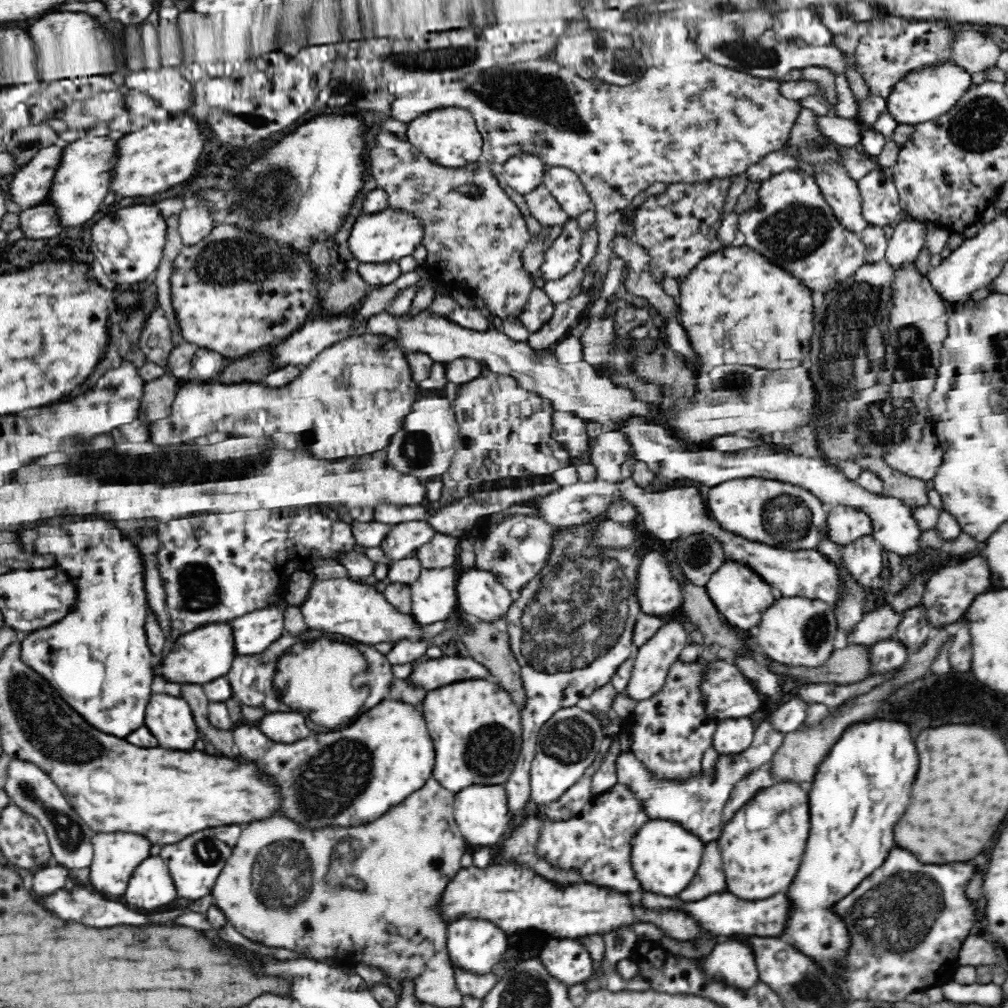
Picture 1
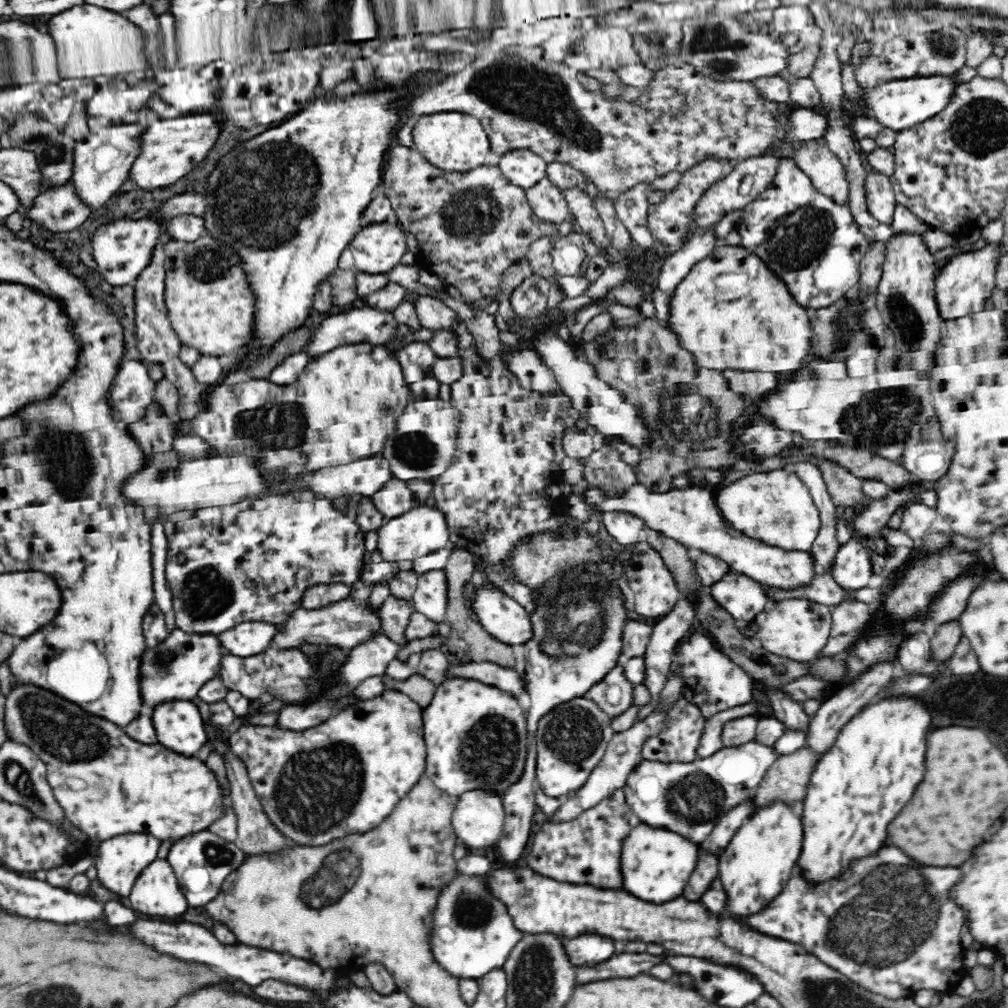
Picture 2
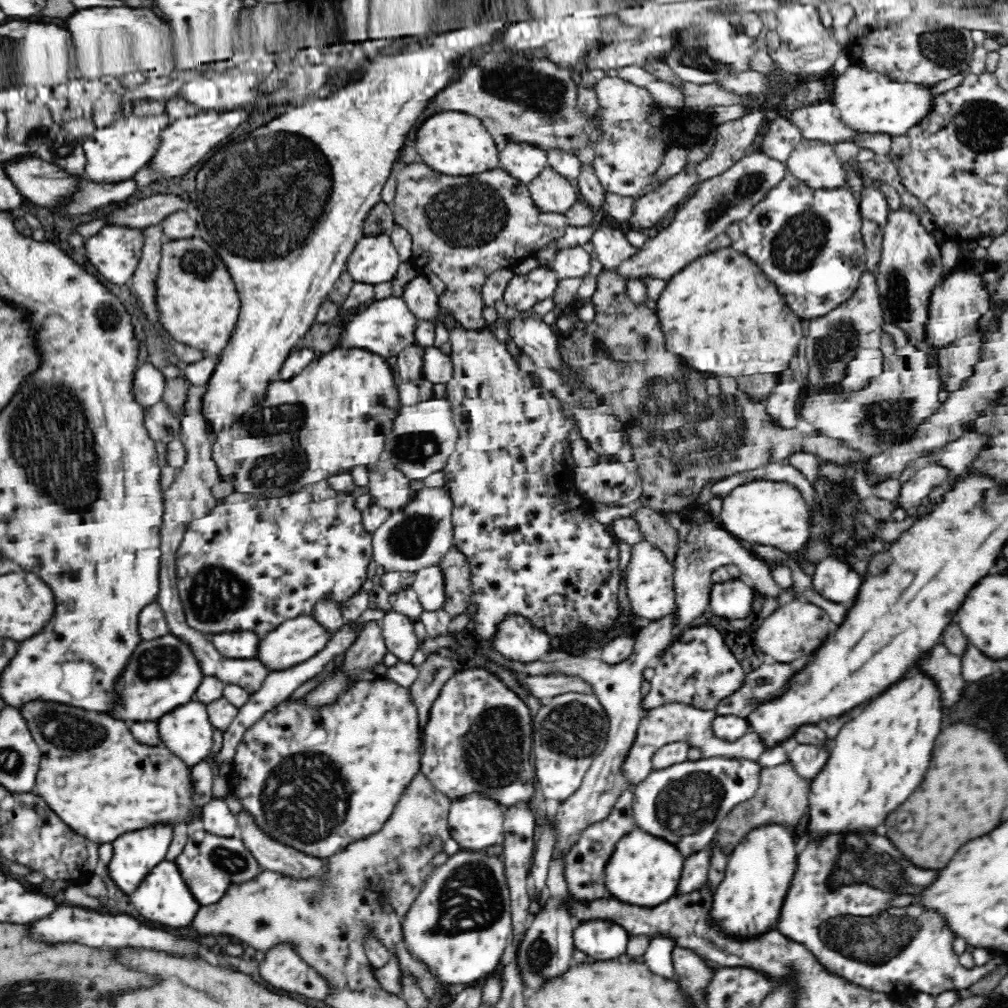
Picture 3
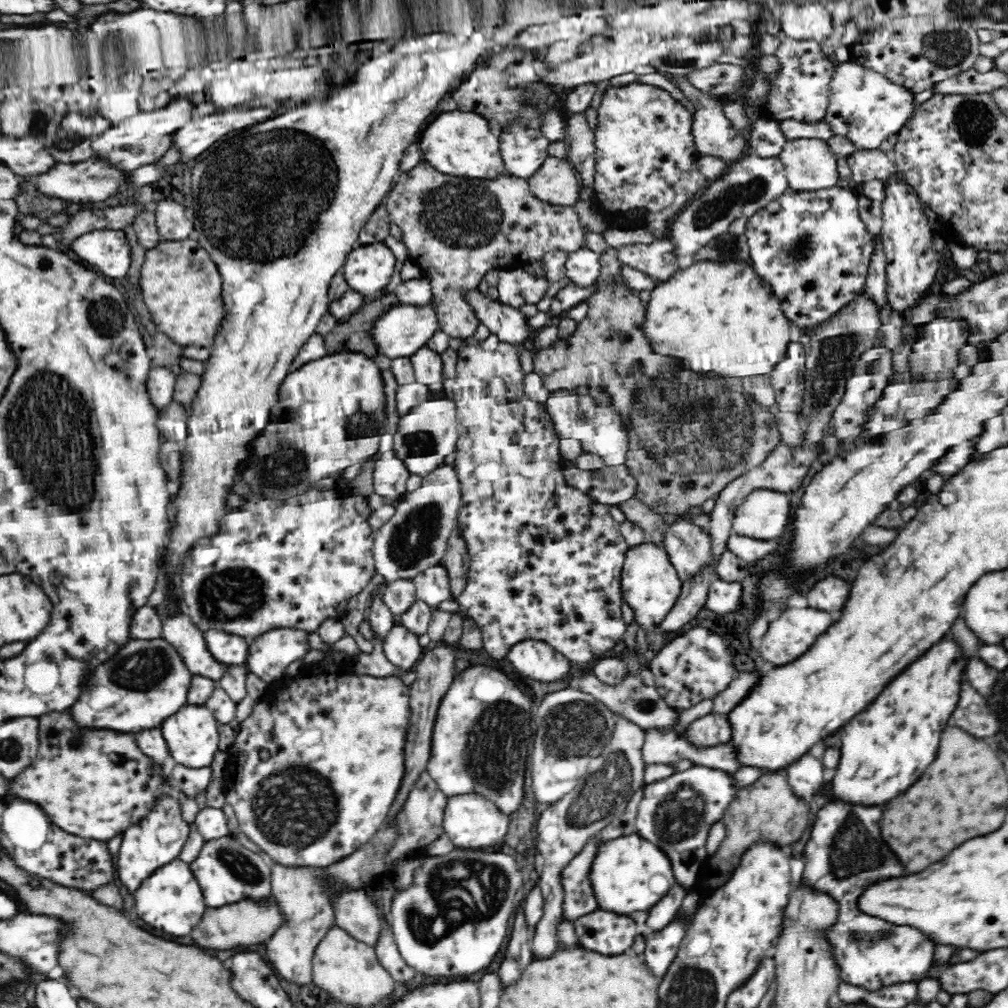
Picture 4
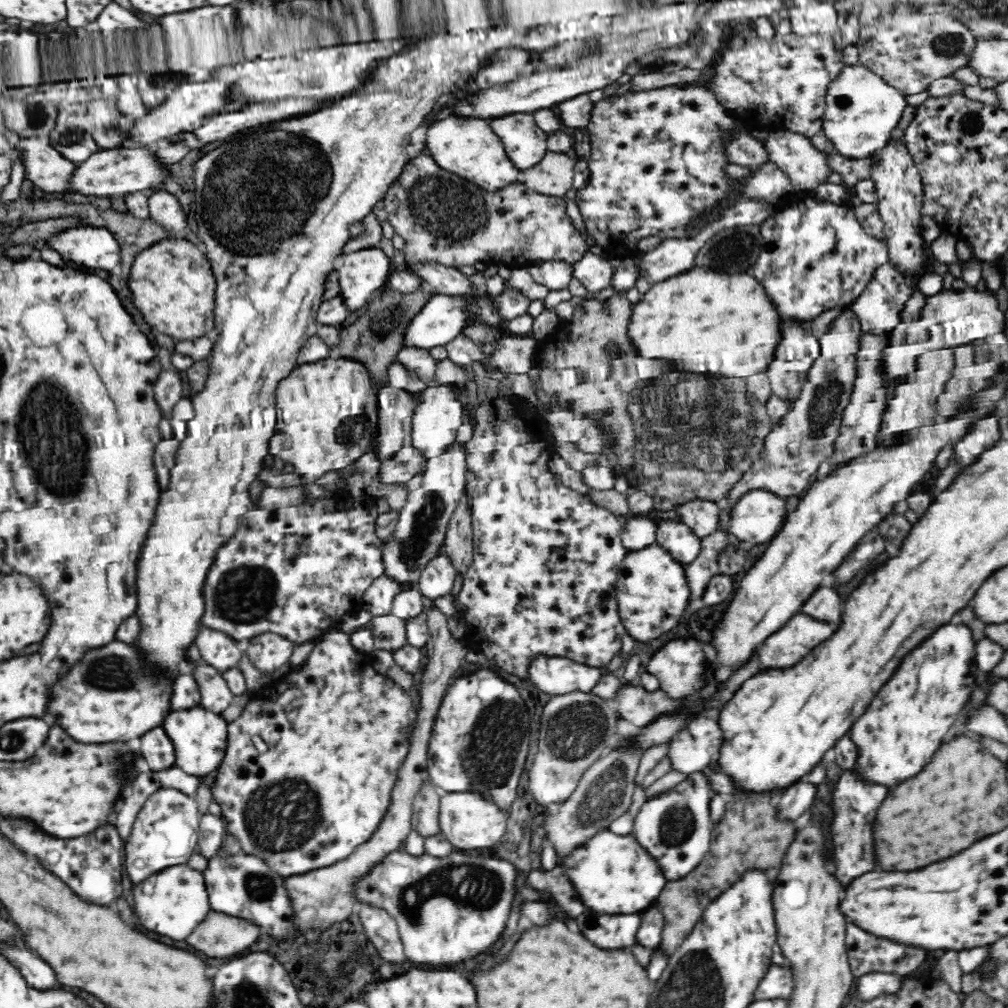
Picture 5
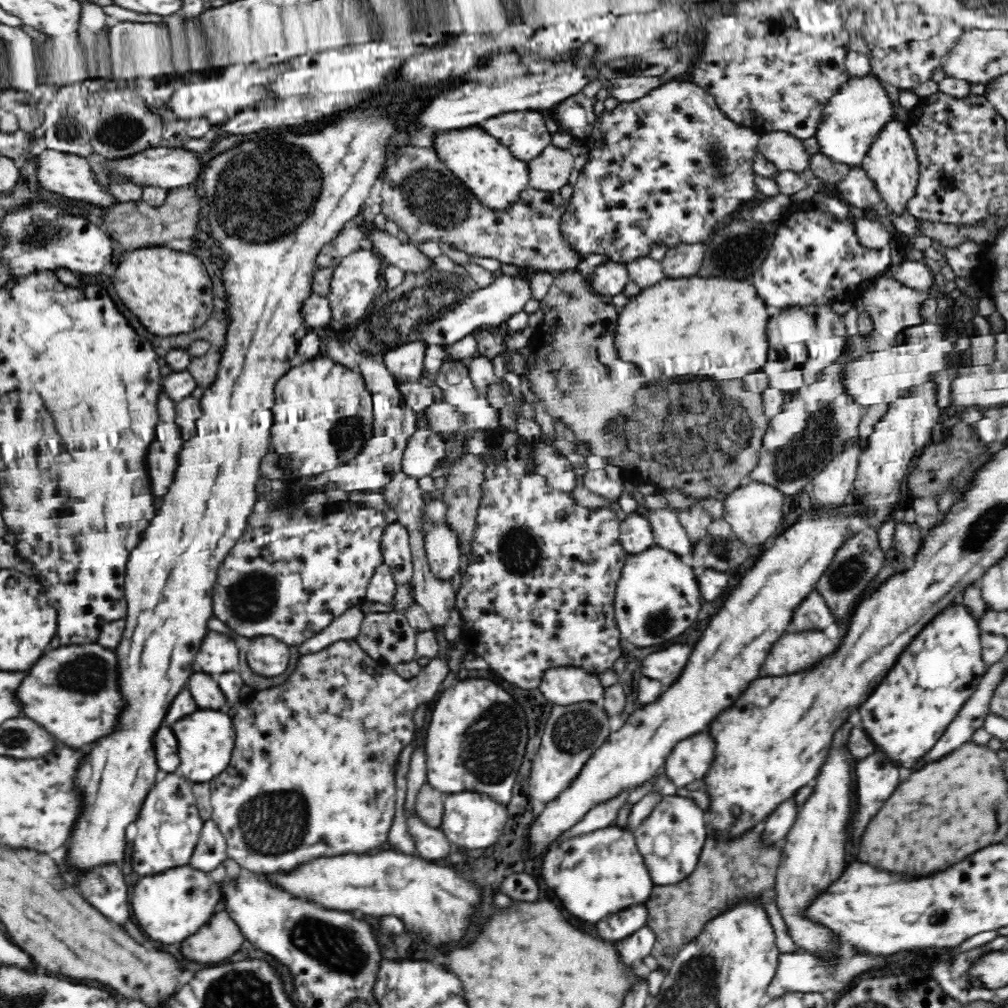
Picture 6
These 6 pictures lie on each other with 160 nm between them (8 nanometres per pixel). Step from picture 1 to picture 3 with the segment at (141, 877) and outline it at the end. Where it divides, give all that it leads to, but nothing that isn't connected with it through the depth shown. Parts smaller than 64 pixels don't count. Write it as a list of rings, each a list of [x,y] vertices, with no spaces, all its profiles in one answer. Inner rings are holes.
[[[166,859],[146,874],[145,879],[142,880],[130,897],[132,904],[136,906],[136,910],[144,918],[148,918],[152,922],[160,922],[164,926],[172,926],[172,928],[188,926],[190,922],[193,922],[196,912],[201,908],[200,903],[194,899],[194,895],[186,887],[186,882],[182,879],[177,864]]]

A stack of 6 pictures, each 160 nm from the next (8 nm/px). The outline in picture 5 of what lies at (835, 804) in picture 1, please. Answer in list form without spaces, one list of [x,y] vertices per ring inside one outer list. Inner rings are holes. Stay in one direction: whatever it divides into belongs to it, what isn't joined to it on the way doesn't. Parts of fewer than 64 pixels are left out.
[[[948,622],[902,660],[870,708],[852,726],[852,740],[860,748],[854,771],[860,773],[860,768],[866,768],[862,774],[866,779],[894,784],[918,774],[930,762],[974,691],[980,674],[974,644],[966,624]]]

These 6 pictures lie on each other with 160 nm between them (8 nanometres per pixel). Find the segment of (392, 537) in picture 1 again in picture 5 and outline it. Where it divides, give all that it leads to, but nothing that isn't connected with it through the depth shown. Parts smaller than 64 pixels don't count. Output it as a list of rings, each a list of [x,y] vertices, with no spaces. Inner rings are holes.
[[[455,440],[444,452],[427,459],[422,486],[408,494],[408,502],[399,511],[394,538],[382,544],[386,573],[399,583],[417,582],[429,560],[442,552],[448,521],[451,519],[459,496],[466,486],[466,444]]]

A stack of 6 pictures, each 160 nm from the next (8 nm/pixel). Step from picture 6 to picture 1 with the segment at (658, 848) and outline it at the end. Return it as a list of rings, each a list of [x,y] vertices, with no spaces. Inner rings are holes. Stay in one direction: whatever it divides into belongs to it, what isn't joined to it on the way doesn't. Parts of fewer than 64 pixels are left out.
[[[772,716],[762,720],[755,729],[752,746],[742,753],[735,755],[722,755],[717,760],[717,771],[709,777],[702,772],[691,779],[679,781],[660,781],[652,779],[646,767],[630,752],[621,751],[616,756],[616,776],[618,782],[630,785],[631,790],[639,800],[643,800],[644,809],[650,819],[665,819],[679,822],[691,834],[700,836],[704,842],[716,841],[720,838],[724,826],[725,802],[730,798],[730,790],[738,780],[742,780],[748,772],[760,768],[766,762],[772,762],[778,748],[781,748],[784,734],[778,732],[772,724]]]

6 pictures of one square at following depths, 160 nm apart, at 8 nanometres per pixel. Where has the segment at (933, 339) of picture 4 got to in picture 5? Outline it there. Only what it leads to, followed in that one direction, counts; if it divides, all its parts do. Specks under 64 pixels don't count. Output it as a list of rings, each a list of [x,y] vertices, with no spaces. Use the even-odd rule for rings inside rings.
[[[952,350],[932,351],[920,356],[916,372],[912,372],[904,384],[895,388],[893,398],[887,399],[881,425],[876,435],[878,448],[882,450],[896,448],[906,442],[906,436],[910,434],[910,430],[938,424],[941,418],[936,409],[936,402],[938,402],[938,396],[944,392],[946,381],[953,375],[955,367],[953,364]]]

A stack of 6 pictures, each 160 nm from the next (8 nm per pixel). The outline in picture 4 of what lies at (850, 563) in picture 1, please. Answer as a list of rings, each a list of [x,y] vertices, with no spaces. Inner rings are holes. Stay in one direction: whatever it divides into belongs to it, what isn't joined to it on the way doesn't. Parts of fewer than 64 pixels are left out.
[[[828,574],[814,584],[807,596],[808,606],[816,610],[842,610],[850,596],[850,581],[836,574]]]

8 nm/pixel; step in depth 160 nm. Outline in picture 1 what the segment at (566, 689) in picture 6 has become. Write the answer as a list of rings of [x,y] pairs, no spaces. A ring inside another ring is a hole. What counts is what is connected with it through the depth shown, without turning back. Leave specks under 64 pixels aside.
[[[457,564],[457,604],[461,613],[480,623],[500,623],[512,604],[510,591],[488,570]]]

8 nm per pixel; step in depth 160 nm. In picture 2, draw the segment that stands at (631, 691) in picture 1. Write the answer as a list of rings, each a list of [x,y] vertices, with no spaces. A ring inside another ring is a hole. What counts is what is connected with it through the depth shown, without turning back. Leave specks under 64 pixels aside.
[[[680,596],[673,611],[669,612],[653,626],[650,642],[648,642],[648,646],[644,650],[644,656],[642,656],[646,671],[644,681],[641,684],[652,694],[650,704],[656,704],[661,700],[662,690],[664,690],[670,674],[672,674],[671,662],[677,655],[677,648],[681,644],[682,637],[688,635],[689,631],[693,629],[694,619],[694,607],[690,605],[688,599]]]

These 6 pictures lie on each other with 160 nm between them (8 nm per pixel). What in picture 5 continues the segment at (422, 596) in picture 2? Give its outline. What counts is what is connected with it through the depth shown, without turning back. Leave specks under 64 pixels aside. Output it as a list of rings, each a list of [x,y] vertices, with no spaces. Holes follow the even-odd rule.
[[[442,546],[442,552],[429,560],[420,573],[417,580],[419,591],[430,600],[446,596],[454,586],[457,574],[452,559],[446,555],[444,546]]]

